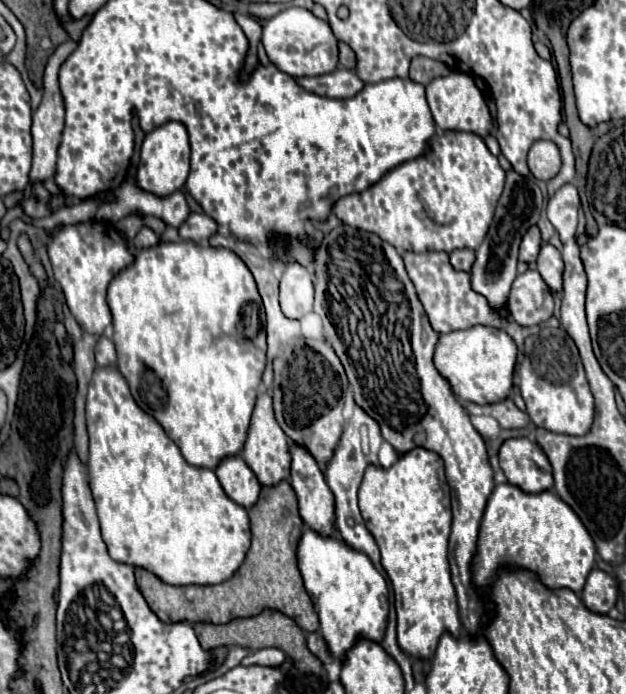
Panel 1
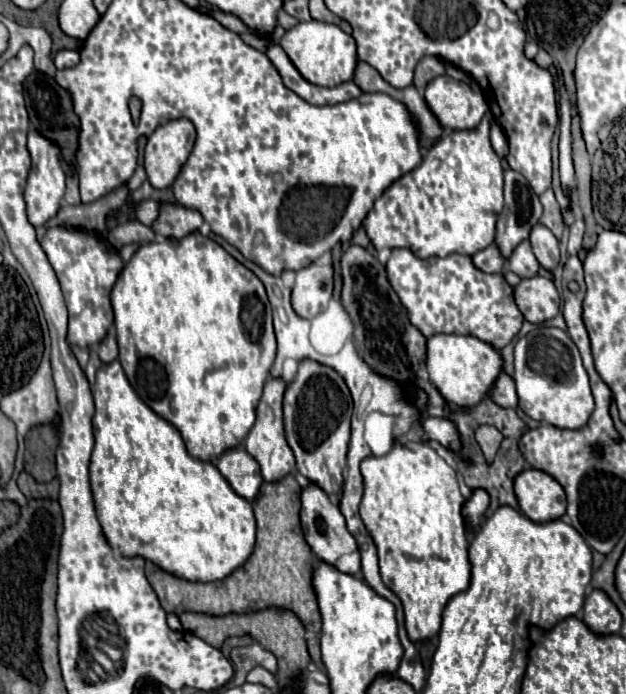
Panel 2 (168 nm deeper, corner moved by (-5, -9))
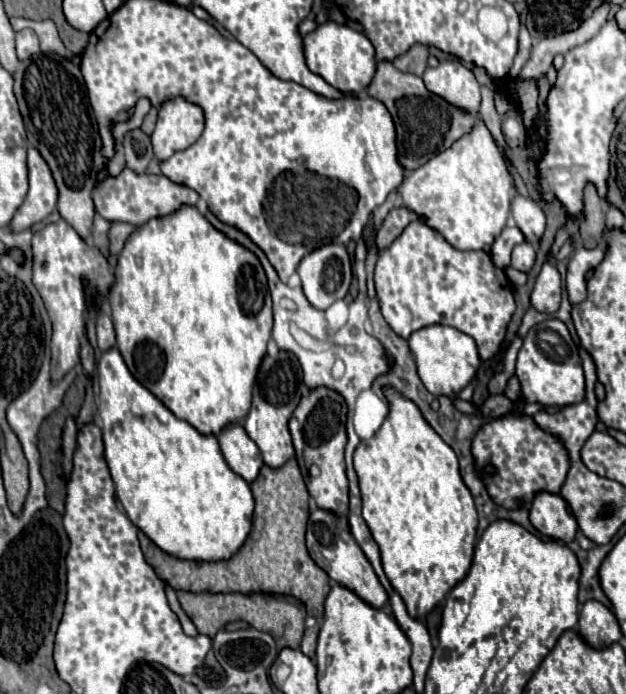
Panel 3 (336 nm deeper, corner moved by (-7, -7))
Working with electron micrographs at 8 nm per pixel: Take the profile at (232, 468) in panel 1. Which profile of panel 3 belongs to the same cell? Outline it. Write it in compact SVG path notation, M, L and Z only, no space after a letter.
M230 423L220 431L218 441L230 469L252 483L258 477L260 465L264 465L264 461L246 429L240 423Z

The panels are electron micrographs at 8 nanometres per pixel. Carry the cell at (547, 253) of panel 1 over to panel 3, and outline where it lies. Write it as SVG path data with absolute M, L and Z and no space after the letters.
M516 195L512 199L512 217L518 229L526 235L526 241L538 247L538 241L546 229L546 215L542 207L530 197Z

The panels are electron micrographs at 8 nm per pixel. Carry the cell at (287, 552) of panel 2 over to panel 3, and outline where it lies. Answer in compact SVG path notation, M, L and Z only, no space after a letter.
M288 459L282 467L272 469L268 465L264 465L256 477L256 481L250 483L254 499L256 499L256 509L254 515L260 515L264 519L264 529L258 541L246 541L236 555L232 555L226 561L186 561L186 559L178 559L174 555L164 553L158 545L154 545L142 531L138 531L138 539L144 551L146 561L154 567L156 575L170 583L174 589L188 589L188 591L210 591L210 593L252 593L252 591L264 591L264 593L282 593L282 595L292 595L298 597L304 605L308 615L316 617L318 621L322 619L324 613L324 599L330 591L330 579L328 575L310 559L308 551L306 551L306 543L304 543L304 533L306 533L306 521L308 521L308 491L300 473L300 467L296 463L296 459Z

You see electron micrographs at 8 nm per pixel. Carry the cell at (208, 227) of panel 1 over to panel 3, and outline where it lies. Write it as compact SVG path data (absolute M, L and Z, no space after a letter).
M124 167L118 177L106 175L96 187L94 187L94 207L96 213L100 213L106 221L116 223L124 221L130 225L142 225L144 221L158 217L158 215L168 215L176 211L180 205L196 205L200 199L198 193L186 185L178 185L170 181L164 175L146 175L146 173L136 173L130 167Z

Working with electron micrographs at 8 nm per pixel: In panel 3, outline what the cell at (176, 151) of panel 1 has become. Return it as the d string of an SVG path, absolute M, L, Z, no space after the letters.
M174 97L158 107L158 121L152 133L154 153L160 161L168 159L172 153L190 147L204 131L204 111L186 101L184 97Z

